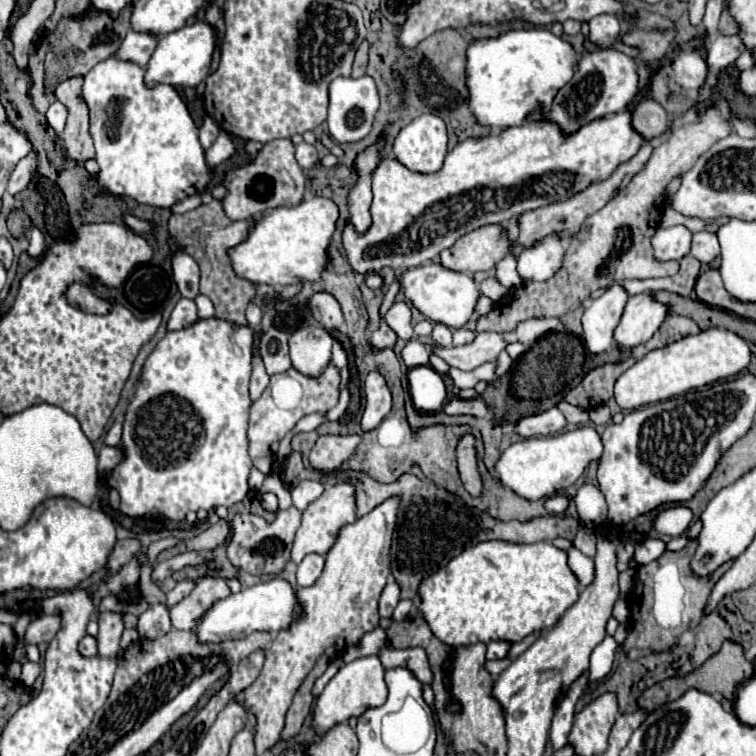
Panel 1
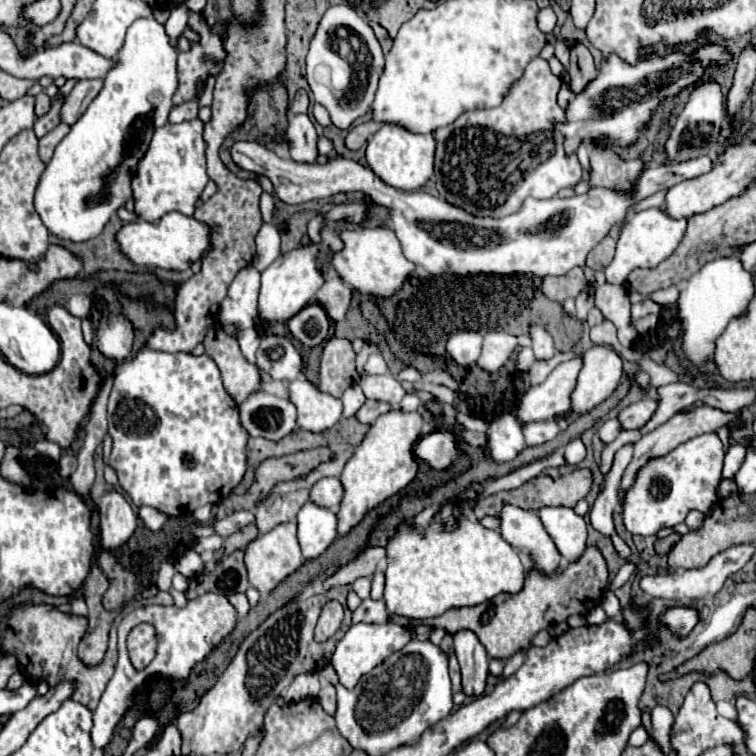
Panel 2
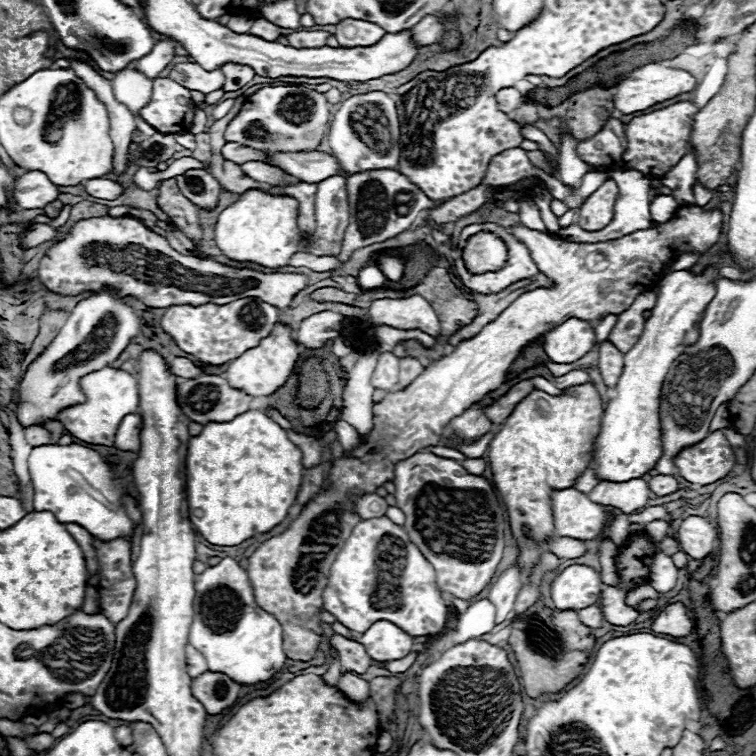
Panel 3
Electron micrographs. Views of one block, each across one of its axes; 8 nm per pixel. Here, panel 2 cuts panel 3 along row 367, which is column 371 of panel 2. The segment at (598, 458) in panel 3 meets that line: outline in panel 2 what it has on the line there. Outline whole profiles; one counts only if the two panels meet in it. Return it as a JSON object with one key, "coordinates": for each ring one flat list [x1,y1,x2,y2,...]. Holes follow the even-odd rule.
{"coordinates":[[360,622,360,624,350,626,346,636,338,642,330,664,338,674,338,682,344,688,352,690,364,674,374,670,378,664,382,664,394,652,402,650,410,640,412,640,410,630,402,628,402,626,394,624,394,622,384,622,384,624,364,624,364,622]]}

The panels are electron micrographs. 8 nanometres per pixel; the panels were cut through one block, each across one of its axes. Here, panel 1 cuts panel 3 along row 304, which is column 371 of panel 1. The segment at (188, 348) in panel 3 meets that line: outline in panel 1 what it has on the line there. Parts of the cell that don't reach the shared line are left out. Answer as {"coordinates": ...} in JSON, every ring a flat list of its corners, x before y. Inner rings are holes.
{"coordinates":[[624,110,600,118,598,122,590,122,572,136,564,136,558,130,558,126,550,122,532,122,506,128,496,136,468,138,448,152,442,168,434,174,410,172,394,156,384,158,372,172,374,198,370,204,370,216,372,216,370,228,360,234,348,218,342,230,342,246,348,264,358,274,378,272,386,266,394,270,414,268,420,266,422,262,436,260,442,250,454,246,458,238,480,226,500,224,510,220,514,214,522,214,552,202,560,202,574,196,576,192,582,192,586,186,590,186,590,182,608,178,618,164,626,162,626,158,632,158,640,150,644,138,632,128,630,120,632,120,630,112]]}

